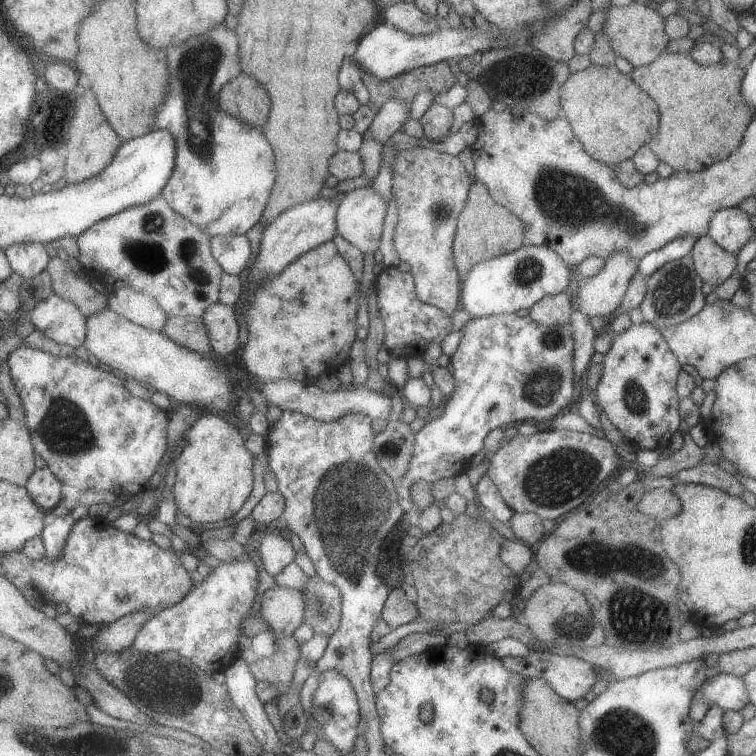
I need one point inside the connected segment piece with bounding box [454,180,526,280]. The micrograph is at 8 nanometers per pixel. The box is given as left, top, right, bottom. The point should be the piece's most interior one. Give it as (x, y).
(486, 229)

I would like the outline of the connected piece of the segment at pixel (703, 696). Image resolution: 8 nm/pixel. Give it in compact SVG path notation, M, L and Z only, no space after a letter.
M719 673L719 676L705 680L699 692L693 694L689 706L691 718L699 720L711 704L719 706L723 711L740 711L745 708L749 704L749 698L741 677Z

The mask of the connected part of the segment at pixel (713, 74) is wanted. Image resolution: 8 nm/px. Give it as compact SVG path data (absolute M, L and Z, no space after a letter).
M663 51L653 62L633 67L630 77L633 82L649 94L655 94L659 106L659 132L647 142L651 152L660 162L668 164L674 171L701 171L711 163L727 158L737 150L743 132L755 114L741 98L741 82L744 70L736 64L703 66L693 62L688 54L666 53Z

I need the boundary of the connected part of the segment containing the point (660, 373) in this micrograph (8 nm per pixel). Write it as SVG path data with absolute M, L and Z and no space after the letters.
M643 321L631 324L627 330L612 334L609 350L602 356L601 376L597 386L593 389L593 401L601 404L611 424L621 432L629 444L638 450L665 449L675 430L680 429L677 415L677 403L680 398L675 390L676 378L681 370L681 364L669 350L660 330Z

